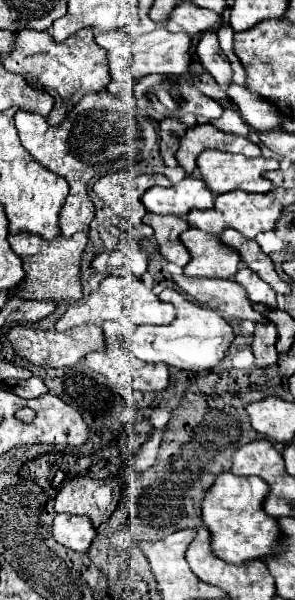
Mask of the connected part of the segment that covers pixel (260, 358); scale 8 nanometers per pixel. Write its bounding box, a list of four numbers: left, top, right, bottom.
[251,323,279,367]

